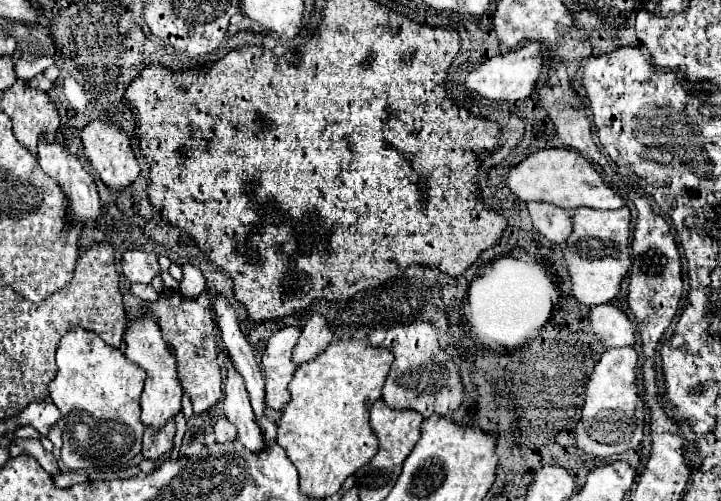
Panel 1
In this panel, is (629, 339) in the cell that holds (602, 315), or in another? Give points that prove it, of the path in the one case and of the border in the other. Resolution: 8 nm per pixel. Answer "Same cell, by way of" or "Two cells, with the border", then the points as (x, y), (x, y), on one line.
Same cell, by way of (614, 330)

